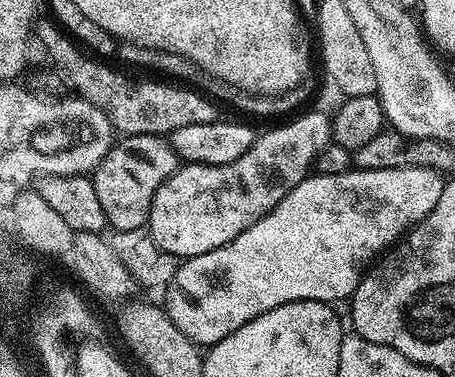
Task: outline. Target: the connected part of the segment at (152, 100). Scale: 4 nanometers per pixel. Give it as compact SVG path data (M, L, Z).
M41 18L35 24L34 35L42 41L42 45L46 45L46 53L48 54L48 63L57 73L64 78L65 84L69 88L72 87L79 98L84 99L90 105L97 107L108 120L112 122L113 128L121 136L129 135L158 135L161 137L171 136L172 132L178 129L186 129L186 125L206 125L207 123L217 122L218 110L217 104L209 99L207 94L200 95L188 85L177 85L172 81L160 81L164 83L139 83L136 79L127 79L120 71L115 71L112 67L107 67L107 62L97 61L95 58L89 57L51 18Z

